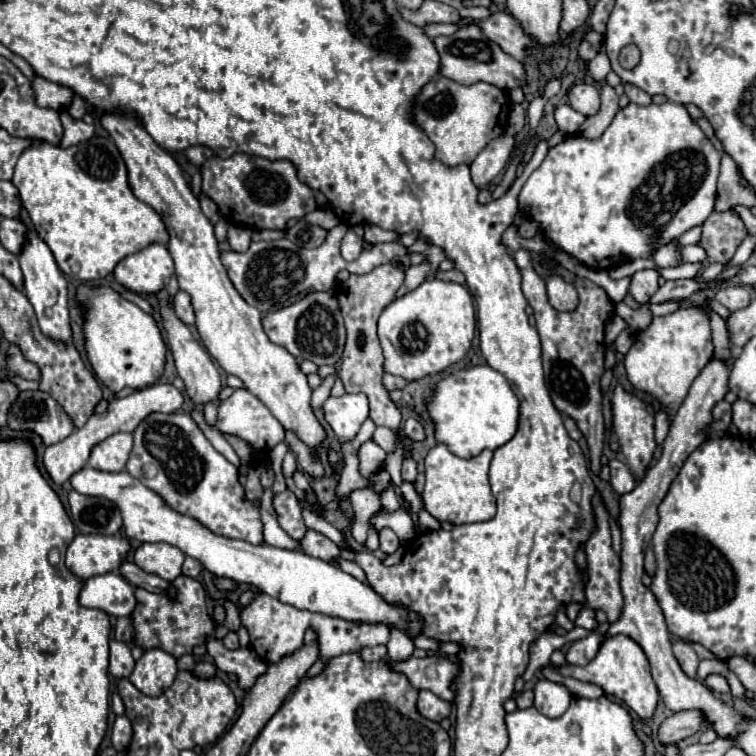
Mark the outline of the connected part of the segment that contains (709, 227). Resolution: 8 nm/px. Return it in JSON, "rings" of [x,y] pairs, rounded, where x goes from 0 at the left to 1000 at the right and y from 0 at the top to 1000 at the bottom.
{"rings":[[[943,280],[930,294],[930,312],[927,325],[938,336],[938,347],[959,347],[967,344],[975,325],[988,312],[988,304],[980,288],[970,280]]]}

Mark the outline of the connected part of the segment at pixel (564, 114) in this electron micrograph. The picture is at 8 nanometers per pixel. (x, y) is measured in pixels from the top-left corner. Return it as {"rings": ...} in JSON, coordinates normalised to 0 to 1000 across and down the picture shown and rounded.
{"rings":[[[745,138],[745,140],[734,143],[734,161],[742,175],[761,177],[766,172],[766,167],[774,161],[774,153],[766,151],[763,146],[758,146],[753,138]]]}

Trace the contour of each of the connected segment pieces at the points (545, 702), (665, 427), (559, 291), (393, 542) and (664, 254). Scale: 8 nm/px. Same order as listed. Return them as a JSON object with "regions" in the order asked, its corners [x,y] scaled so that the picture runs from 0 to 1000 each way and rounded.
{"regions":[[[[716,897],[708,905],[705,915],[708,915],[708,937],[726,950],[737,950],[753,937],[755,915],[745,905]]],[[[872,542],[866,550],[866,585],[874,587],[885,571],[885,548],[880,542]]],[[[729,362],[721,368],[726,402],[739,413],[755,413],[763,407],[763,384],[758,376],[750,376],[742,365]]],[[[515,698],[501,701],[501,717],[504,717],[504,728],[507,728],[509,733],[520,733],[520,730],[528,725],[528,712],[525,712],[525,706],[522,706],[520,701],[515,701]]],[[[888,317],[880,325],[864,331],[861,344],[872,354],[896,354],[901,349],[901,325],[896,323],[896,317]]]]}

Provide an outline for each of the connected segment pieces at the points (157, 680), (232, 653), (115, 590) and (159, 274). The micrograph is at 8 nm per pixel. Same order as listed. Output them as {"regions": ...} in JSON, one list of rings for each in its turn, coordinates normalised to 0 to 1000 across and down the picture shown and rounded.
{"regions":[[[[213,857],[192,860],[189,868],[181,873],[176,892],[171,899],[194,921],[210,921],[218,910],[229,905],[234,892],[234,873],[224,862]]],[[[276,841],[271,847],[274,865],[284,873],[287,886],[292,889],[308,889],[316,897],[316,907],[321,913],[332,910],[332,905],[351,889],[351,873],[343,870],[332,857],[316,857],[316,860],[300,860],[292,847]]],[[[142,757],[136,762],[123,762],[112,767],[104,796],[112,804],[131,804],[155,817],[173,815],[181,802],[179,775],[171,772],[160,759]]],[[[200,320],[189,331],[163,341],[152,354],[152,368],[173,386],[205,389],[224,376],[229,362],[229,341],[218,323]]]]}

